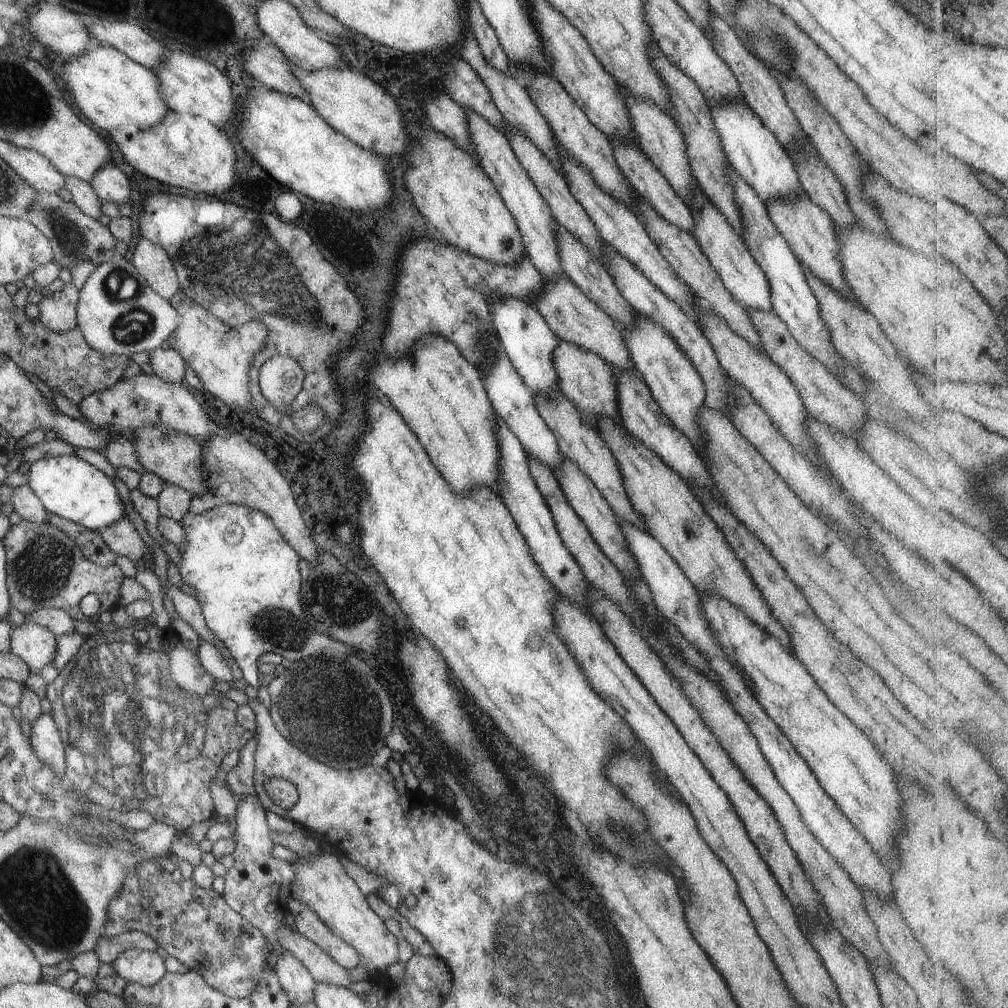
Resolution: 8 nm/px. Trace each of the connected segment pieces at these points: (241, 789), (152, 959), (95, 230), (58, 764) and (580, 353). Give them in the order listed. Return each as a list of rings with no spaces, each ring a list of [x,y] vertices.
[[[254,735],[239,750],[239,762],[235,768],[225,775],[227,788],[231,793],[233,802],[238,802],[238,796],[255,795],[253,782],[254,758],[253,752],[257,738]]]
[[[125,949],[115,956],[111,965],[114,974],[124,981],[136,982],[142,986],[157,982],[165,972],[163,960],[155,951]]]
[[[35,192],[23,218],[49,239],[52,260],[61,268],[67,269],[78,260],[85,259],[97,266],[107,262],[111,255],[115,254],[113,250],[113,239],[115,238],[107,226],[101,225],[97,219],[83,214],[72,200],[64,201],[57,193]]]
[[[41,712],[30,726],[32,749],[59,778],[64,776],[64,746],[50,713]]]
[[[558,339],[550,352],[552,365],[556,374],[556,384],[566,399],[569,399],[580,412],[582,419],[596,430],[594,420],[597,417],[611,417],[620,422],[616,380],[610,364],[599,358],[593,351]]]

